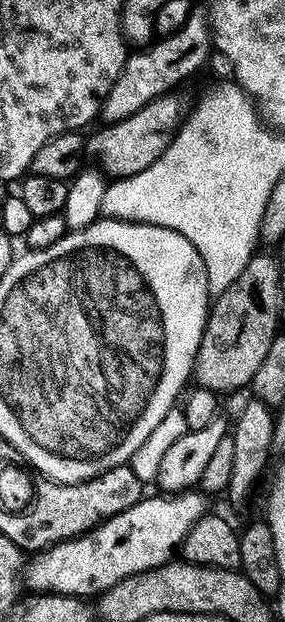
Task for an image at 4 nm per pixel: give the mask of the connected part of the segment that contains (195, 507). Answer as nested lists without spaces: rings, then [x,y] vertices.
[[[183,492],[181,494],[171,494],[169,496],[158,496],[162,498],[150,498],[150,496],[143,496],[136,504],[132,504],[132,508],[128,508],[124,512],[120,512],[116,516],[112,516],[107,522],[100,523],[95,530],[88,531],[87,534],[82,534],[78,538],[70,538],[67,542],[57,542],[55,546],[51,546],[49,550],[44,550],[33,555],[34,558],[25,563],[24,566],[24,582],[34,589],[34,592],[49,592],[52,594],[69,594],[71,596],[97,596],[103,590],[112,588],[112,584],[116,584],[120,580],[124,580],[128,576],[132,576],[136,572],[144,572],[151,570],[157,566],[162,566],[166,562],[171,561],[179,553],[184,536],[188,536],[188,532],[192,528],[192,524],[196,524],[196,520],[200,520],[202,515],[207,513],[208,506],[206,506],[207,499],[198,492]]]

